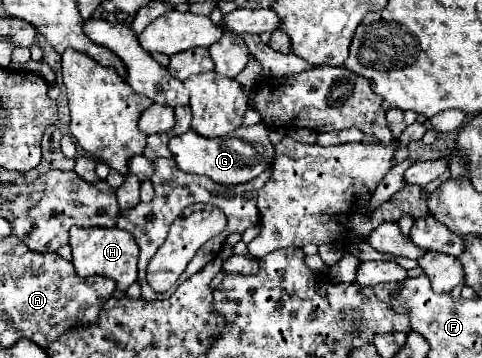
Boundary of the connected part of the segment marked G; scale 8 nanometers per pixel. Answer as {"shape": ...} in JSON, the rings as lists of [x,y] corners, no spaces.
{"shape":[[[188,129],[182,135],[176,135],[170,139],[168,143],[178,167],[186,173],[196,173],[196,175],[206,175],[210,177],[214,183],[220,185],[238,185],[238,183],[246,183],[254,177],[258,177],[260,173],[264,173],[272,161],[274,161],[274,143],[268,137],[268,131],[264,129],[262,135],[256,137],[248,137],[246,139],[200,139],[200,135],[196,135],[196,131]]]}

